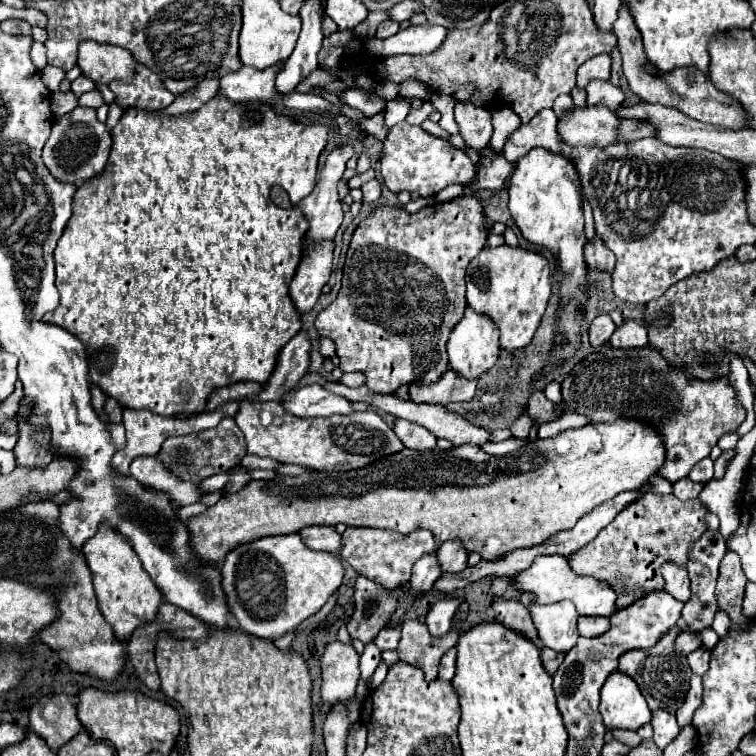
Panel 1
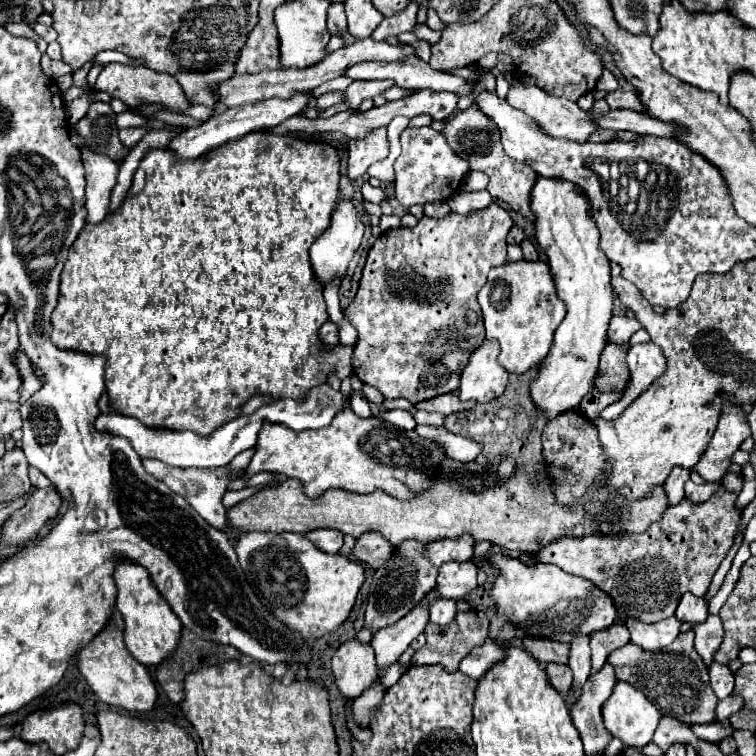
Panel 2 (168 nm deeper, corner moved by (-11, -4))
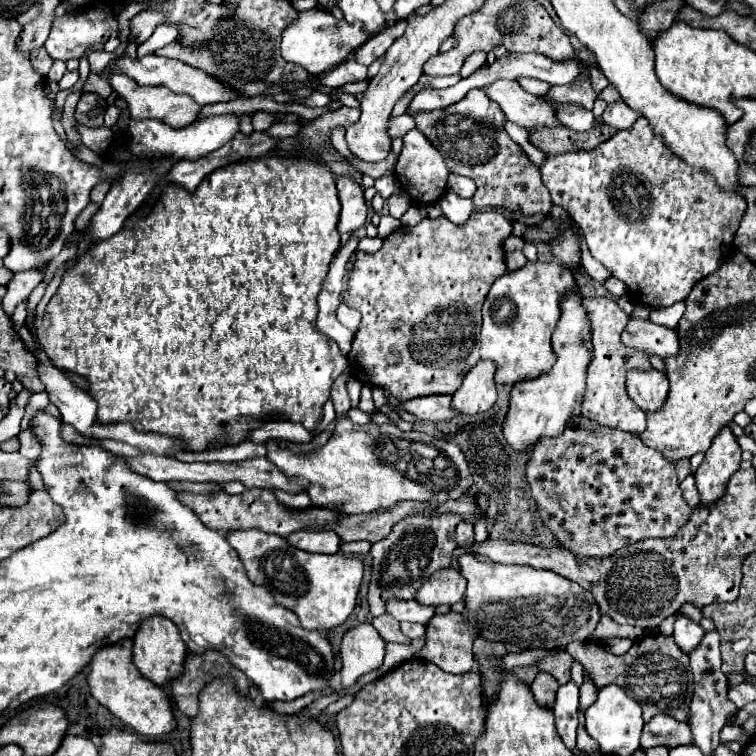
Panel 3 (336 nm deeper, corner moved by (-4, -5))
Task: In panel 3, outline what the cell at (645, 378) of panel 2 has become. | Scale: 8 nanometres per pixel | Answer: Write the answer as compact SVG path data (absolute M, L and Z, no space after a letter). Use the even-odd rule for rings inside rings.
M632 369L626 379L628 397L644 411L660 409L668 393L668 379L658 369Z

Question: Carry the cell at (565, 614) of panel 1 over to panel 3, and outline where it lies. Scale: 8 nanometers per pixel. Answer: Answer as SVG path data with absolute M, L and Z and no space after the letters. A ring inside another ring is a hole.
M574 681L560 685L556 703L552 709L556 715L556 729L562 737L562 741L570 749L574 749L576 729L578 729L578 685Z

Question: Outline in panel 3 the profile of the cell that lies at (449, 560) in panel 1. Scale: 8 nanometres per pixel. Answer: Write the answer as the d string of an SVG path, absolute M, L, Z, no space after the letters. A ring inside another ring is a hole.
M448 567L432 573L432 577L418 589L416 601L424 605L442 605L442 603L452 605L460 601L464 593L466 593L464 575L458 569Z

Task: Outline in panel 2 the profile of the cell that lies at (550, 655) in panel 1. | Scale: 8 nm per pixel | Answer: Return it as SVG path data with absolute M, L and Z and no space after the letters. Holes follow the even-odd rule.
M547 664L547 666L545 666L545 672L547 672L549 684L551 684L561 696L567 696L569 688L571 688L571 682L573 682L571 668L569 668L569 666L563 666L563 664Z

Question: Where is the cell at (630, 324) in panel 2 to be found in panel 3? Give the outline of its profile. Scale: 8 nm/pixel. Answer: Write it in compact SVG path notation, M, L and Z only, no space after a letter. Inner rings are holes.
M630 317L620 339L628 347L654 353L662 359L678 353L678 335L674 329L660 327L652 321L642 321L636 317Z

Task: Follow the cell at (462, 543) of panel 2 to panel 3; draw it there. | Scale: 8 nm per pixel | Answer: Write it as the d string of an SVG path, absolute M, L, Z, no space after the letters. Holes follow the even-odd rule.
M458 523L454 533L452 533L452 539L456 541L456 547L462 547L462 545L472 545L474 541L474 525L472 523Z

